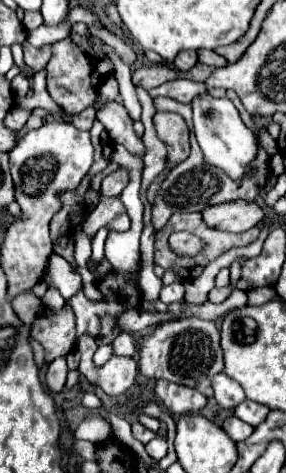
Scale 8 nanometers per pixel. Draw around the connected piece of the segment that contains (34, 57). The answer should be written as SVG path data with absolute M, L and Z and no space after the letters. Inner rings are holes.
M24 41L22 49L24 49L24 63L26 63L26 67L30 67L32 71L40 71L42 67L46 67L46 63L50 59L50 47L36 49L28 41Z

